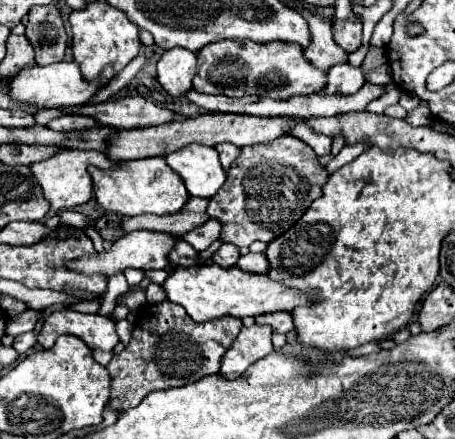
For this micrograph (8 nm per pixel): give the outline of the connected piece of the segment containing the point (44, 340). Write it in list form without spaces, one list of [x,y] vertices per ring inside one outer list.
[[[74,310],[52,312],[38,334],[38,342],[44,348],[52,348],[60,334],[78,336],[92,350],[114,350],[114,346],[120,342],[114,320],[100,314],[82,314]]]

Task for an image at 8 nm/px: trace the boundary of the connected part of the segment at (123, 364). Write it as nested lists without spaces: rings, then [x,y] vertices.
[[[166,300],[160,302],[160,304],[142,306],[136,314],[136,324],[134,324],[130,344],[120,354],[114,354],[114,358],[106,366],[110,376],[112,376],[112,396],[110,396],[108,406],[116,412],[124,412],[128,408],[138,406],[148,392],[184,386],[184,384],[196,382],[204,376],[218,374],[220,372],[220,360],[222,360],[224,352],[236,340],[240,330],[242,330],[242,320],[238,320],[238,318],[218,318],[218,322],[200,324],[200,322],[194,322],[182,306],[166,302]]]

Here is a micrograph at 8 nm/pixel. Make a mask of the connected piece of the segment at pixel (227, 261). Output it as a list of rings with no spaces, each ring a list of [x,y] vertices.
[[[222,244],[222,246],[216,250],[216,254],[212,256],[212,260],[214,260],[218,266],[222,266],[222,268],[236,266],[238,258],[240,258],[240,248],[234,246],[234,244]]]

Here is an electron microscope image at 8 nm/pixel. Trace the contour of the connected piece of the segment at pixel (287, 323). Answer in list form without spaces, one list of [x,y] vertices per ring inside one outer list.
[[[270,312],[270,314],[264,314],[264,316],[258,316],[258,324],[260,326],[272,326],[274,332],[290,332],[294,328],[292,324],[292,316],[290,312]]]

